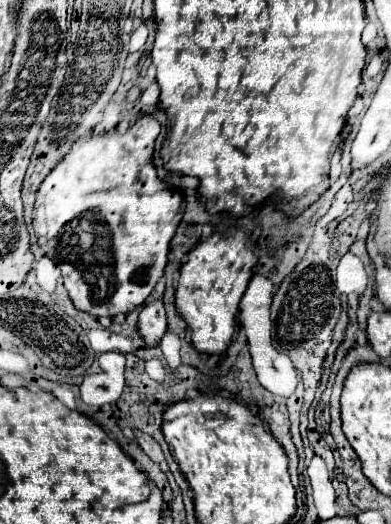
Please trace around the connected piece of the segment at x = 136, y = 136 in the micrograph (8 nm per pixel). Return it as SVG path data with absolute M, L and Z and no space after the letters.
M141 116L125 134L113 132L81 138L39 186L33 210L39 246L61 268L73 306L93 318L115 318L145 304L167 266L169 242L183 218L183 200L179 192L165 192L167 184L157 178L153 144L159 130L161 126L153 116Z

